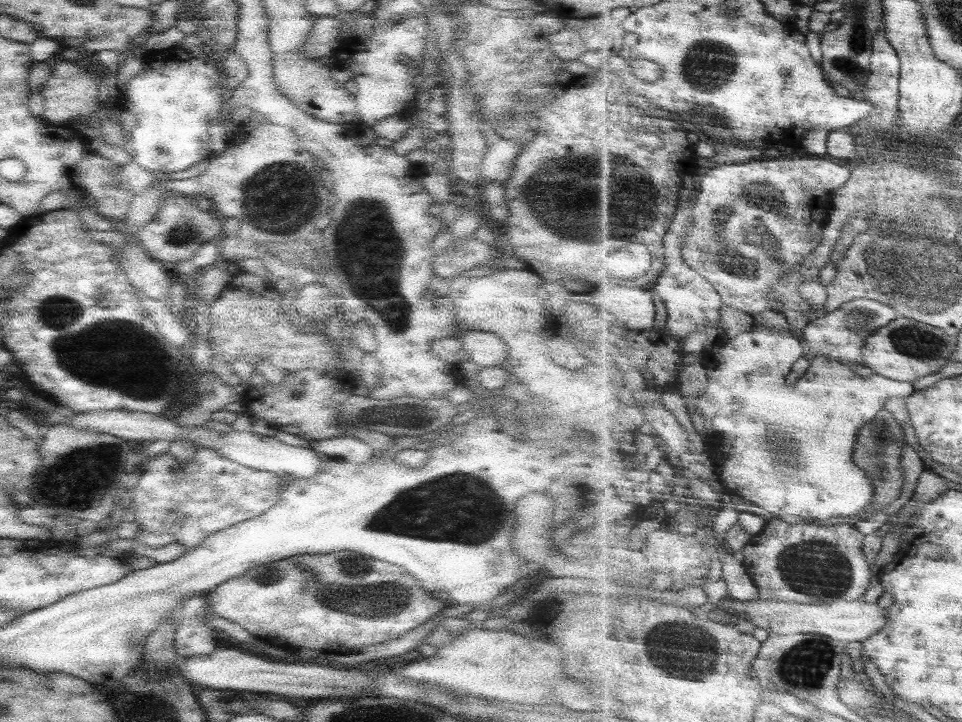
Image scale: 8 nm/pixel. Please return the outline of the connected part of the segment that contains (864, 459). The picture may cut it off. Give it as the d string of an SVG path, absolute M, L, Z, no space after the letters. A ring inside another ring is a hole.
M882 410L878 419L874 420L874 423L866 425L866 428L862 430L862 436L858 440L858 452L854 456L858 460L858 466L862 466L864 470L868 471L869 477L875 482L877 491L873 502L876 510L872 513L869 511L863 513L858 519L866 520L900 498L902 488L904 488L904 480L906 480L902 469L902 449L908 444L905 439L902 439L904 434L902 426L898 424L896 418L888 410Z

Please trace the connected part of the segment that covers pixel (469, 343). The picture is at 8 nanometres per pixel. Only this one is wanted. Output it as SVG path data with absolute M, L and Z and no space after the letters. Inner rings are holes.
M462 328L458 337L462 341L462 351L468 354L467 359L475 362L480 368L501 365L508 356L508 345L496 333Z

